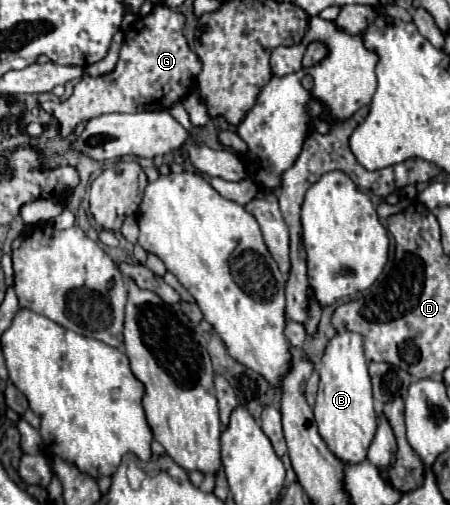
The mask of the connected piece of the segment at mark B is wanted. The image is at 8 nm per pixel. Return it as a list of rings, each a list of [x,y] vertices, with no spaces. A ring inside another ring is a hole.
[[[352,331],[336,333],[320,361],[320,387],[316,393],[314,419],[318,433],[328,449],[344,463],[360,463],[366,459],[366,451],[376,433],[376,411],[372,399],[372,383],[368,375],[368,361],[364,357],[364,337]]]

